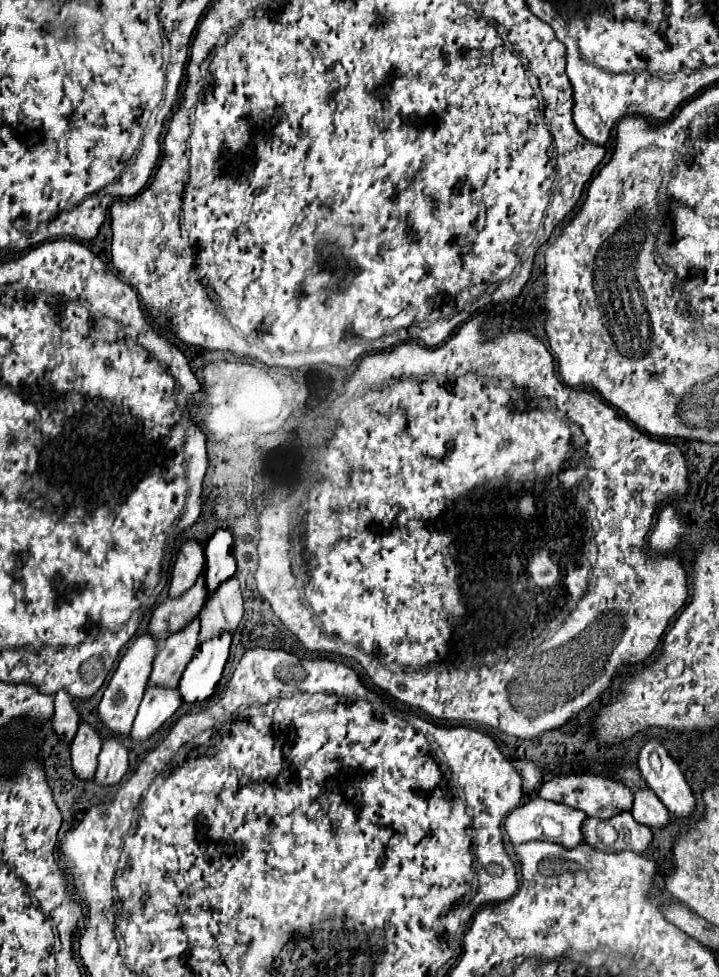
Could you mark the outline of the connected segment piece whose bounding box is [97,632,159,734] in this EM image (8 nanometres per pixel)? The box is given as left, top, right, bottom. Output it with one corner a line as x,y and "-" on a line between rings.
143,632
139,638
135,638
133,644
125,650
123,658
119,660
117,670
113,672
113,676
111,676
107,688
105,688
105,694
101,698
101,704
99,704
97,712
99,712
101,722
107,728
111,728
115,734
129,734
131,732
139,702
141,702
145,686
149,682
151,664
153,664
155,656
157,656
157,648
159,648
159,642
149,632

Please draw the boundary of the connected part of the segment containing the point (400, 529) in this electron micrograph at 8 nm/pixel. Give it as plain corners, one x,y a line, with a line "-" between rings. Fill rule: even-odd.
487,312
461,324
455,336
451,336
447,344
443,344
445,350
441,346
441,352
439,346
427,348
416,342
406,342
389,353
379,352
360,360
357,370
345,384
347,395
342,397
342,403
335,403
336,408
333,410
323,409
316,419
317,426
310,434
309,447
325,448
310,448
311,457
317,457
311,459
315,461
315,466
310,466
308,473
296,480
293,490
286,499
278,504
268,505
259,515
261,538
257,546
259,566
255,572
255,582
259,594
271,604
281,624
285,624
303,642
307,650
327,650
343,654
343,646
351,646
351,644
333,644
327,638
331,636
343,642
353,642
357,646
353,647
353,658
357,659
371,676
380,666
377,658
387,666
397,664
401,668
413,668
399,672
389,672
385,668
385,690
393,694
397,700
409,706
417,706
435,718
459,720
463,725
469,726
472,726
472,723
489,725
517,738
537,738
543,732
561,728
575,714
579,714
591,702
595,702
603,692
607,692
609,686
613,684
613,678
623,666
645,662
659,644
661,634
665,632
671,616
675,616
677,610
685,604
687,572
683,568
679,554
649,555
647,536
657,506
687,496
689,470
683,452
675,444
655,440
653,436
641,432
637,426
631,426
631,422
619,418
619,414
615,414
615,410
609,404
605,404
597,392
587,388
571,388
565,382
561,382
555,376
549,350
529,330
507,330
501,332
497,338
481,340
483,334
481,326
485,324
485,318
489,318
-
460,374
461,386
457,386
456,379
-
545,558
553,558
553,566
545,566
-
459,616
469,616
471,632
487,634
487,646
489,646
487,664
485,664
485,650
463,650
471,646
456,646
454,659
445,658
449,652
455,620

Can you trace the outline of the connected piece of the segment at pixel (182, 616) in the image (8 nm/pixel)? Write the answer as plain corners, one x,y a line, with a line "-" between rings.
203,570
193,588
189,588
189,592
183,592
183,596
179,598
167,598
153,610
149,632
153,632
157,640
161,640
163,634
181,630
191,618
197,616
205,598
207,592
205,592
205,570

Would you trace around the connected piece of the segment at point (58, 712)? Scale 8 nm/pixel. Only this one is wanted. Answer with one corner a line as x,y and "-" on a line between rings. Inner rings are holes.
69,692
55,694
55,714
53,714
53,728
63,742
71,742
79,724
79,712
73,704

